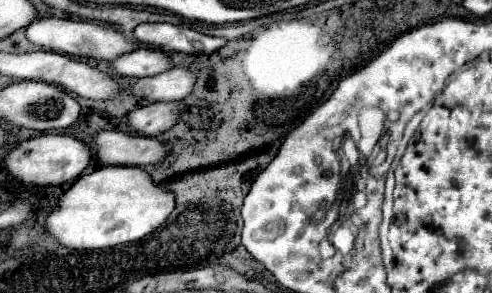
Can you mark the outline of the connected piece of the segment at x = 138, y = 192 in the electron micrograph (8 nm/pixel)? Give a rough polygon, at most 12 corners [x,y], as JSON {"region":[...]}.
{"region":[[140,166],[80,176],[46,218],[96,250],[160,228],[174,194]]}

